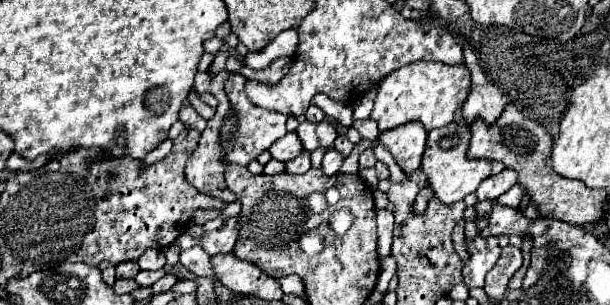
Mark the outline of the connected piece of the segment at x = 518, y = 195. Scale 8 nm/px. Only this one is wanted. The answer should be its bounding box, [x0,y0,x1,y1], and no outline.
[498,184,522,208]

